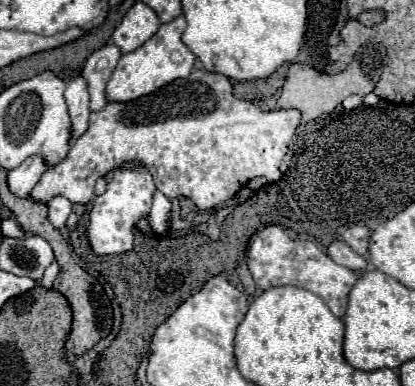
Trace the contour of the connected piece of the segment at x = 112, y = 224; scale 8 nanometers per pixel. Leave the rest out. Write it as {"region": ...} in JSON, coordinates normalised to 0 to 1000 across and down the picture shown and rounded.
{"region":[[[330,417],[292,422],[287,433],[277,433],[253,453],[253,469],[258,469],[253,500],[224,516],[210,583],[210,619],[219,630],[224,655],[234,661],[306,655],[320,645],[320,593],[330,573],[349,567],[364,541],[373,474],[369,459],[359,453],[359,438]]]}

